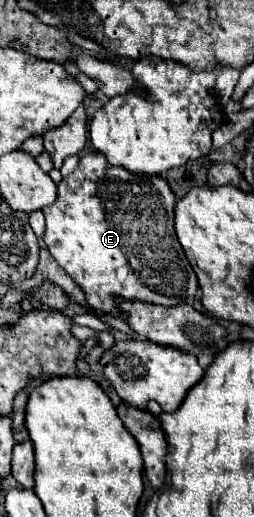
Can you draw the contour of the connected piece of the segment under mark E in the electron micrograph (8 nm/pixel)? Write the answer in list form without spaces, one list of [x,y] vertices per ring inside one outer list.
[[[94,151],[80,157],[78,169],[60,181],[54,205],[44,209],[44,243],[56,263],[86,293],[88,307],[96,313],[124,319],[116,299],[142,301],[164,307],[182,303],[192,305],[198,295],[198,279],[174,231],[174,205],[176,197],[162,177],[138,177],[136,173],[126,173],[126,169],[114,169],[106,165],[106,157],[102,157],[102,153]]]

